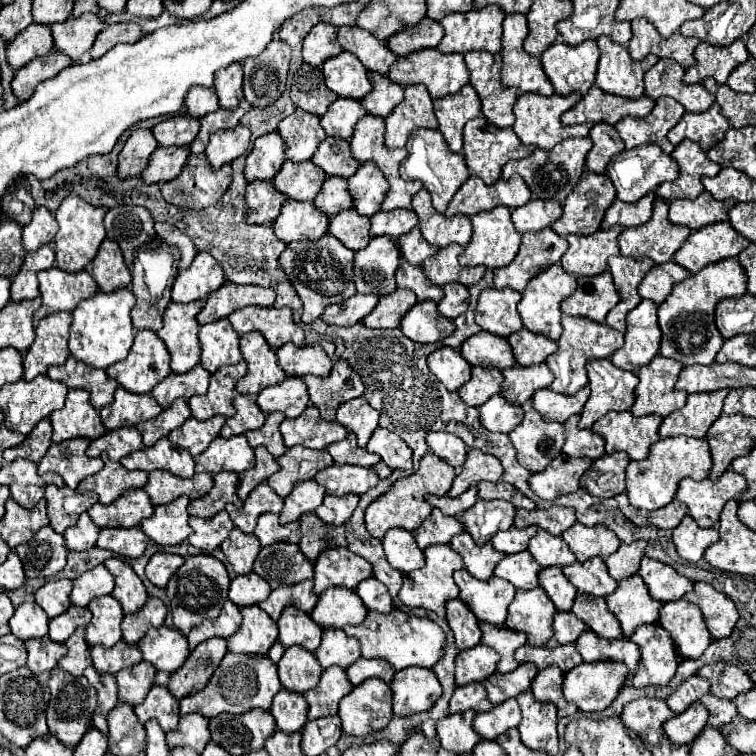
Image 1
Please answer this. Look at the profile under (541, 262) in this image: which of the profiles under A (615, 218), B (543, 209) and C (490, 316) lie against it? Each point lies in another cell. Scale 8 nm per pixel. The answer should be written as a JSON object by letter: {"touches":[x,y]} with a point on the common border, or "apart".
{"A":"apart","B":{"touches":[536,230]},"C":{"touches":[509,288]}}

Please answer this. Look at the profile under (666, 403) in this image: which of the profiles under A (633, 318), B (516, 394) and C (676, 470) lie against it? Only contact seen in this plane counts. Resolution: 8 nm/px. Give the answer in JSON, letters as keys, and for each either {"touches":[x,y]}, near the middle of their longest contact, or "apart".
{"A":{"touches":[648,362]},"B":"apart","C":"apart"}

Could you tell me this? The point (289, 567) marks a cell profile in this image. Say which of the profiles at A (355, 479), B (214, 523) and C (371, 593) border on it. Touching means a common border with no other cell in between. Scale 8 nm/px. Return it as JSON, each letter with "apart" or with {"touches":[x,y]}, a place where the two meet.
{"A":"apart","B":"apart","C":"apart"}

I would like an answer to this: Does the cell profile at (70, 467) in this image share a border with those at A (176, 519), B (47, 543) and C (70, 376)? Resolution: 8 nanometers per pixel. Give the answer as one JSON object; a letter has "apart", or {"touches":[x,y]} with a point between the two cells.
{"A":"apart","B":"apart","C":"apart"}

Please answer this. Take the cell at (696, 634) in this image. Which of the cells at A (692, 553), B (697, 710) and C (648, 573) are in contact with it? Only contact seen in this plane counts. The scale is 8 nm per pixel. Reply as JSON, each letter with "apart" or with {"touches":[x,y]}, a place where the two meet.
{"A":"apart","B":"apart","C":{"touches":[672,600]}}

